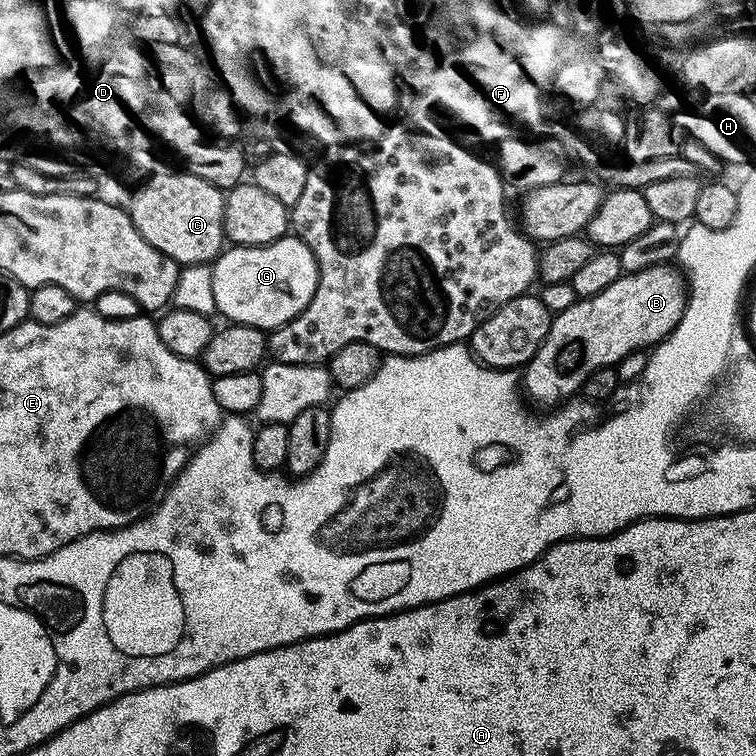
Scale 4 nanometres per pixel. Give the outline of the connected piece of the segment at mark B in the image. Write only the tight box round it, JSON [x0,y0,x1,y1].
[522,263,688,409]

